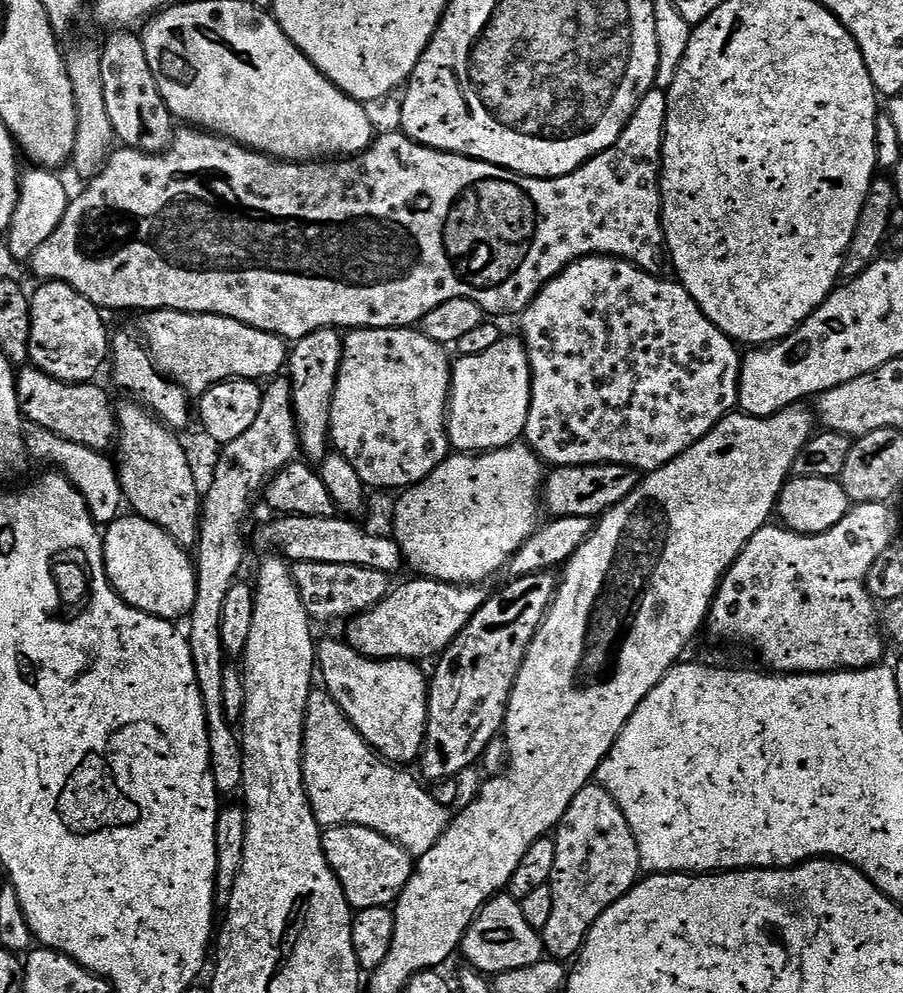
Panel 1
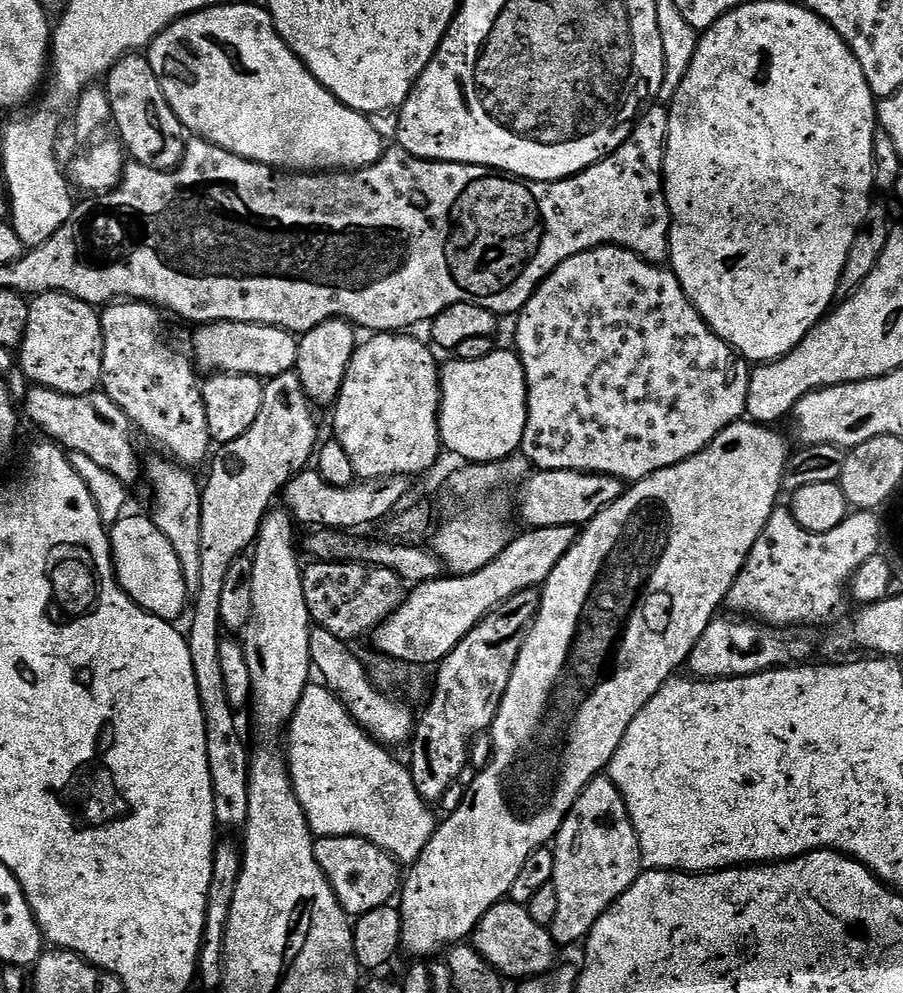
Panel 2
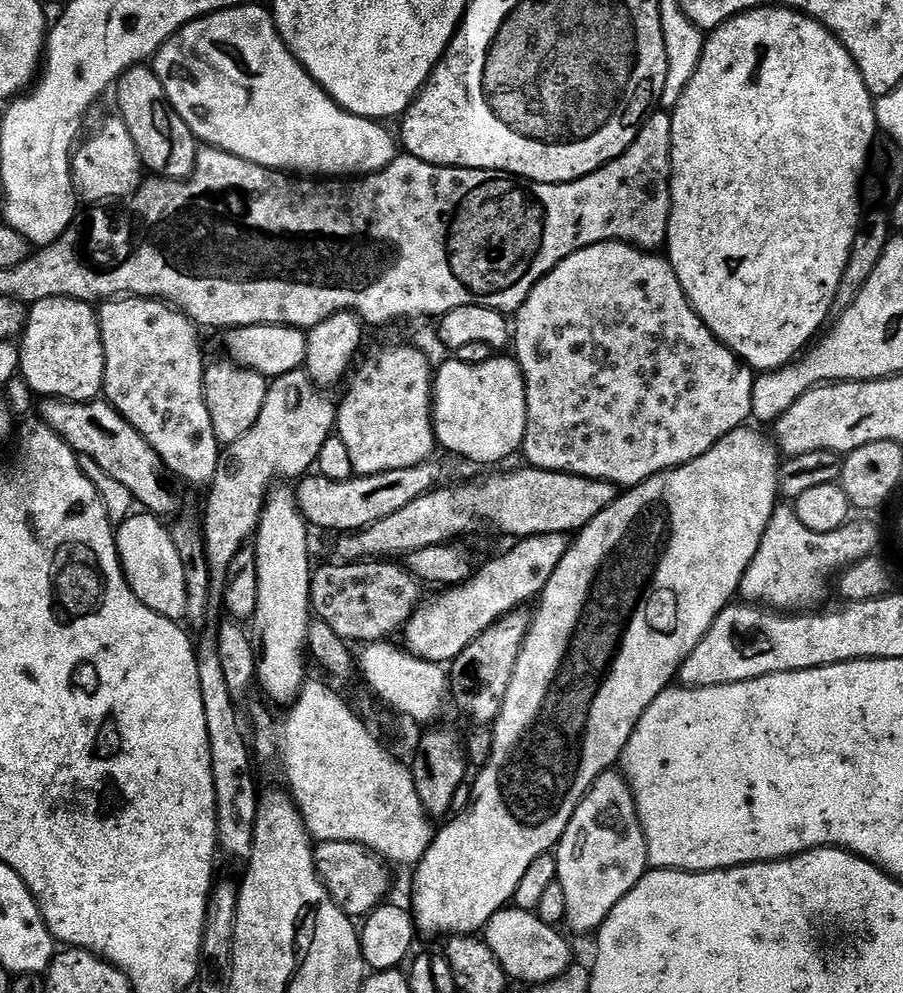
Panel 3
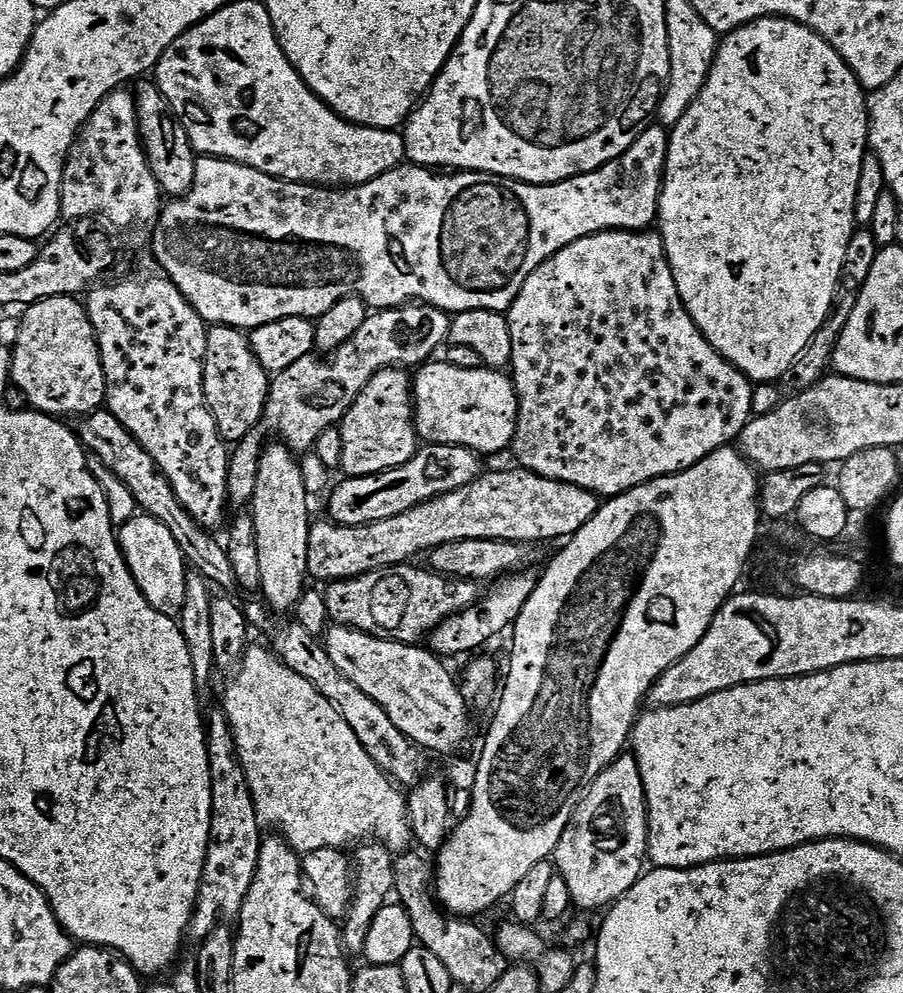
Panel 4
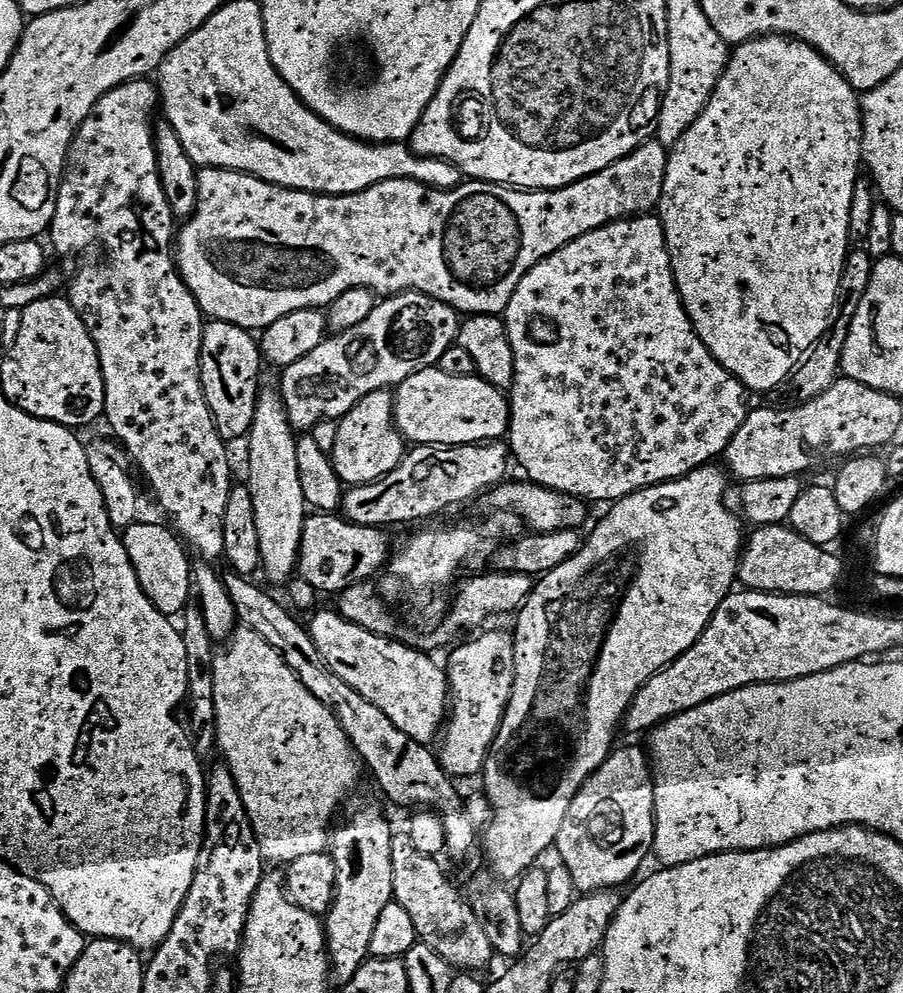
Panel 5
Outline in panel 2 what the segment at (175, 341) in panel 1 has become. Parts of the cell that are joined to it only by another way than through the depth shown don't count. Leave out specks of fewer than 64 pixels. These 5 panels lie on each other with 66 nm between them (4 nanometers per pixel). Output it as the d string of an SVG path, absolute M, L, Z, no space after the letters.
M221 320L201 324L195 331L190 352L201 373L237 372L243 376L271 378L295 369L299 343L297 337L285 328L272 328L269 324L243 324Z

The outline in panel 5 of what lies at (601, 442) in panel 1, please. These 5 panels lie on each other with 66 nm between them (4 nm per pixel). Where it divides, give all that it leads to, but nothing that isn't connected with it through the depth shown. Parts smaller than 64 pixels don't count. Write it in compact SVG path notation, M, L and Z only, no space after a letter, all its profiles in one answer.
M645 214L630 216L626 220L616 220L598 230L590 230L590 234L582 234L582 238L539 260L528 271L526 278L518 282L518 290L514 290L514 298L510 298L502 319L508 331L510 346L514 350L516 375L510 389L512 420L508 423L506 443L515 463L517 460L528 471L527 479L533 484L540 484L555 492L578 496L585 502L615 502L643 488L664 484L668 480L680 480L683 476L689 476L696 468L703 468L704 465L723 457L734 434L738 434L742 422L748 417L750 403L748 404L749 397L746 395L743 382L726 371L712 357L702 338L698 338L692 319L684 308L680 292L676 289L672 259L668 253L668 243L659 215Z

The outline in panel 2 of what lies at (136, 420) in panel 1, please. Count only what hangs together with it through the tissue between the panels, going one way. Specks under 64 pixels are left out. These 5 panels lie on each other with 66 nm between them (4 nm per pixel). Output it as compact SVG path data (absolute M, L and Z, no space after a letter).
M171 459L156 460L147 465L146 480L152 483L152 496L156 505L150 511L150 518L162 530L162 534L174 546L174 554L178 554L178 566L182 566L182 578L186 582L189 593L195 594L202 586L202 502L201 485L191 476L187 467L181 466Z

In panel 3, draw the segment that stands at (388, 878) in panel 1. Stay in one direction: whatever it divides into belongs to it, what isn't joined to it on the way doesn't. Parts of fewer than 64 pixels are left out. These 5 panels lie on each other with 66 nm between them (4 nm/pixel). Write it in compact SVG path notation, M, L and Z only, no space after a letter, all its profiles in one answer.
M321 840L315 845L312 857L316 863L316 874L324 883L324 888L346 915L363 918L387 897L384 895L388 892L389 865L366 846L354 842Z

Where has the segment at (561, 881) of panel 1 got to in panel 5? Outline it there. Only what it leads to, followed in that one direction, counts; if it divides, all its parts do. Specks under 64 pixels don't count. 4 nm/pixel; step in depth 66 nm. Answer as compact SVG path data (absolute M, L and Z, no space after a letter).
M617 747L612 755L606 758L606 762L602 762L602 766L594 775L592 775L584 784L584 789L574 798L574 802L570 806L570 810L566 814L566 822L562 822L562 830L558 834L554 845L555 851L560 851L558 856L559 863L566 866L566 870L570 870L570 874L574 877L574 886L577 893L587 894L589 892L607 892L609 890L619 889L619 884L624 884L640 867L644 864L647 856L653 855L652 843L654 842L654 830L656 829L656 815L654 814L654 773L650 767L649 757L640 748L620 748Z

